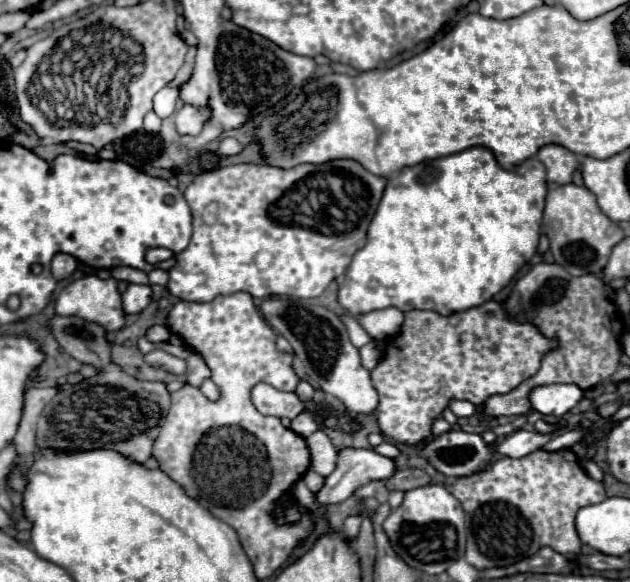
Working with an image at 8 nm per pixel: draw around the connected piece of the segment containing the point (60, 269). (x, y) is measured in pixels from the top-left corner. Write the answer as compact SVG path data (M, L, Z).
M57 253L51 261L51 273L55 279L65 279L69 277L77 267L77 259L67 253Z

